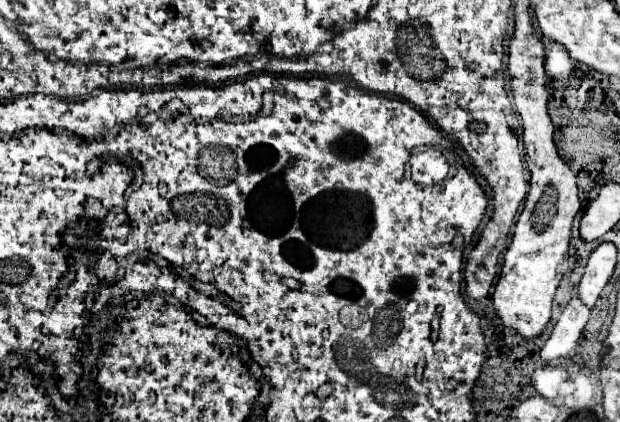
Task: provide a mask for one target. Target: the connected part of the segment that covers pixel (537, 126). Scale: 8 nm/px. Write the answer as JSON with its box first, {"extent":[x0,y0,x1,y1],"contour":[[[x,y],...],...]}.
{"extent":[493,31,581,337],"contour":[[[515,31],[511,39],[513,51],[513,69],[509,65],[511,89],[514,104],[523,119],[523,141],[525,141],[525,161],[531,171],[531,185],[525,199],[523,213],[515,225],[513,241],[505,253],[503,273],[495,285],[493,301],[499,319],[517,329],[523,337],[537,337],[545,331],[545,325],[551,319],[551,301],[555,289],[559,287],[561,277],[567,271],[567,251],[571,239],[571,227],[577,211],[581,209],[577,177],[569,169],[569,165],[559,157],[553,133],[555,127],[551,123],[547,101],[549,93],[545,89],[545,57],[543,57],[543,41],[539,37],[531,37],[523,31]]]}

